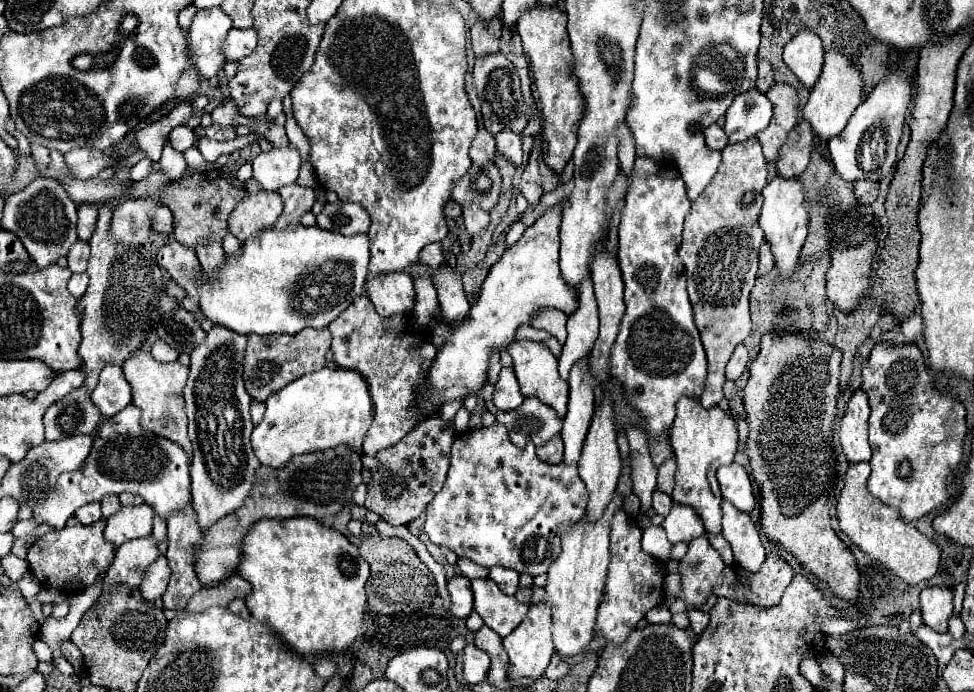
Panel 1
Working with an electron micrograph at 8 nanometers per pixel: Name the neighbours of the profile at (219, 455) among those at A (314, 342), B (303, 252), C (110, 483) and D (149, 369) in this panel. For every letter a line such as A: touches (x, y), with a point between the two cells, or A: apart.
A: touches (243, 370)
B: touches (230, 329)
C: touches (191, 480)
D: touches (186, 413)

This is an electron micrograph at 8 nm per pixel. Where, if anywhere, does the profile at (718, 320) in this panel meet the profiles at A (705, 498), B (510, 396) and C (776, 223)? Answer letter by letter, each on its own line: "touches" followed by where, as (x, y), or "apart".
A: touches (705, 406)
B: apart
C: touches (760, 211)

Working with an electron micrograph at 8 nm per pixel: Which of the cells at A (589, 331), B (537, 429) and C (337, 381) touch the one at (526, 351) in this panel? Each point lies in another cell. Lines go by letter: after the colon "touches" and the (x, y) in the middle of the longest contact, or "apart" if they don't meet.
A: touches (558, 371)
B: touches (546, 404)
C: apart

